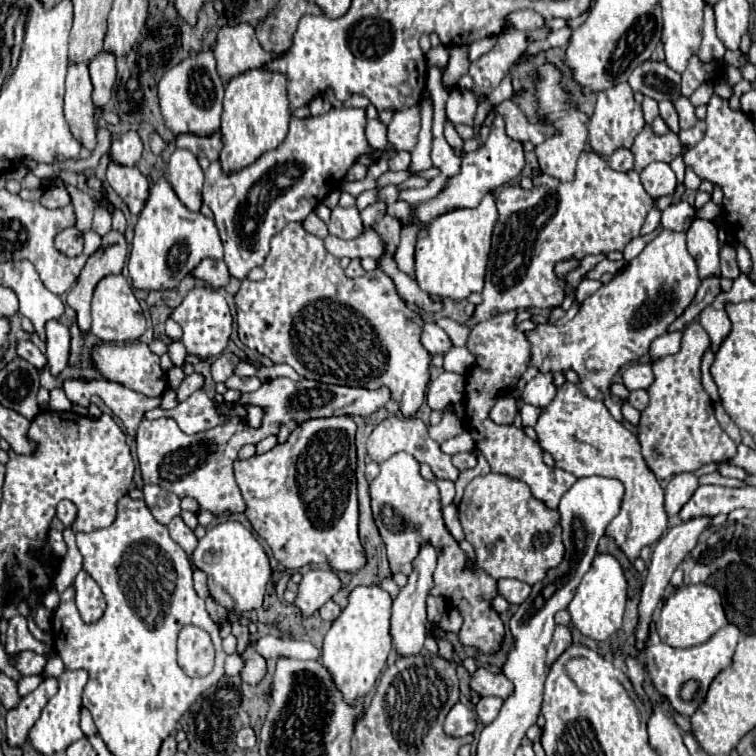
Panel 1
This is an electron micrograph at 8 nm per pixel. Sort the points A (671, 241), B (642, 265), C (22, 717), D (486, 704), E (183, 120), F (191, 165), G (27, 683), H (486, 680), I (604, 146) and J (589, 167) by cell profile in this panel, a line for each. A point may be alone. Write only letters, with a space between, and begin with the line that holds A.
A B
C
D
E
F
G
H
I
J

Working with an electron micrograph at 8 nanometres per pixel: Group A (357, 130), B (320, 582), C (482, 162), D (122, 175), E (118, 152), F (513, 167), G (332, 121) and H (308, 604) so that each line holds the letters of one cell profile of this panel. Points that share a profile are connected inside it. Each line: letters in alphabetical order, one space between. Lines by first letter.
A G
B H
C F
D
E

